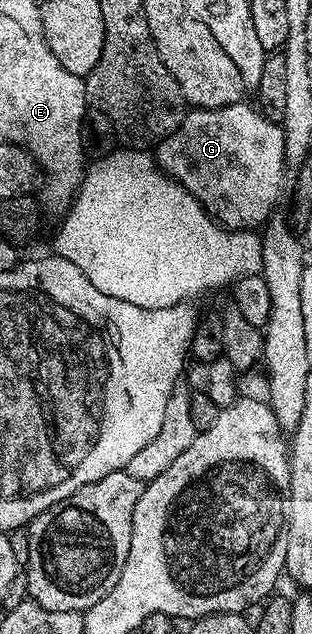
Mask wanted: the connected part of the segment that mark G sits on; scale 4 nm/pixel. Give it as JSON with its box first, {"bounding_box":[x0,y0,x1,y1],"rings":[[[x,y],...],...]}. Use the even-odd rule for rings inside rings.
{"bounding_box":[157,103,289,231],"rings":[[[240,103],[229,107],[221,107],[220,109],[192,108],[184,116],[183,121],[177,127],[177,131],[173,131],[173,135],[169,135],[158,145],[157,164],[167,176],[184,185],[220,225],[232,231],[251,231],[262,226],[276,212],[275,204],[278,203],[279,196],[283,193],[283,168],[288,168],[289,162],[285,155],[285,139],[283,138],[282,128],[276,122],[268,121],[258,108],[253,107],[253,109],[250,109],[247,103]]]}

